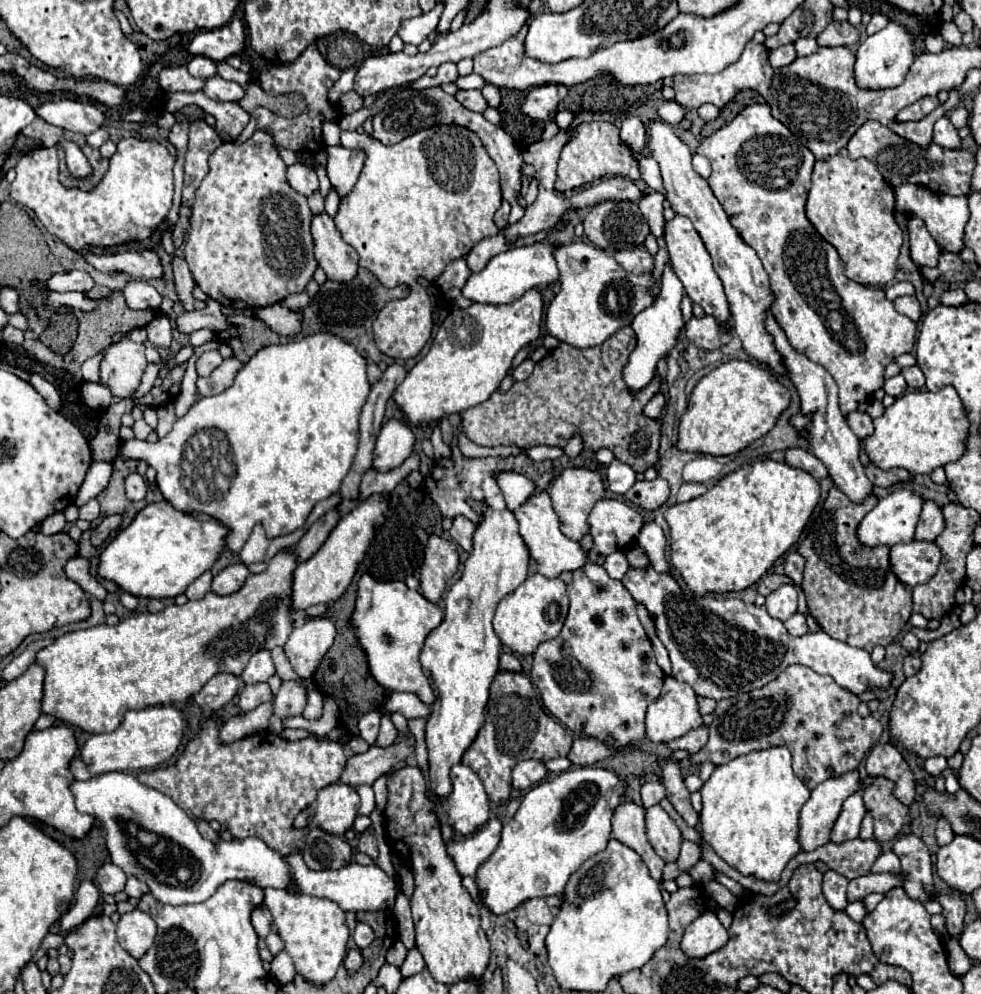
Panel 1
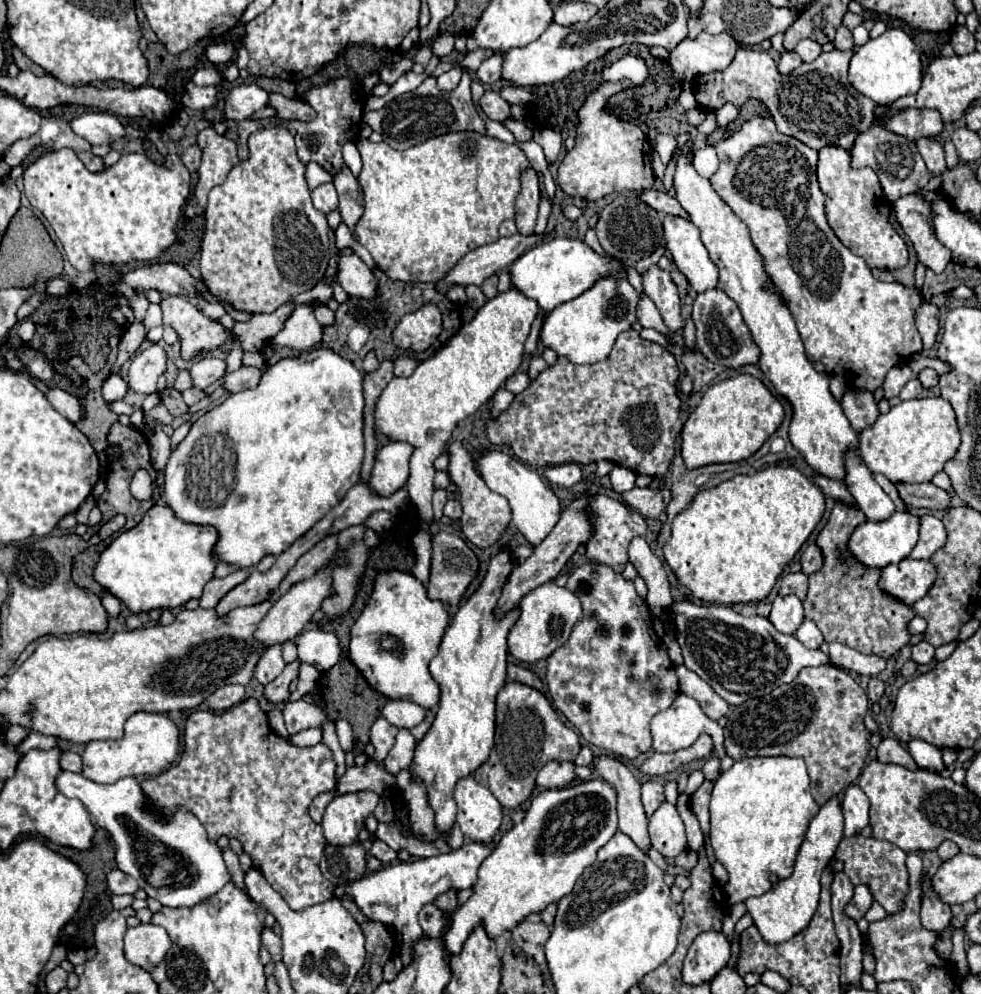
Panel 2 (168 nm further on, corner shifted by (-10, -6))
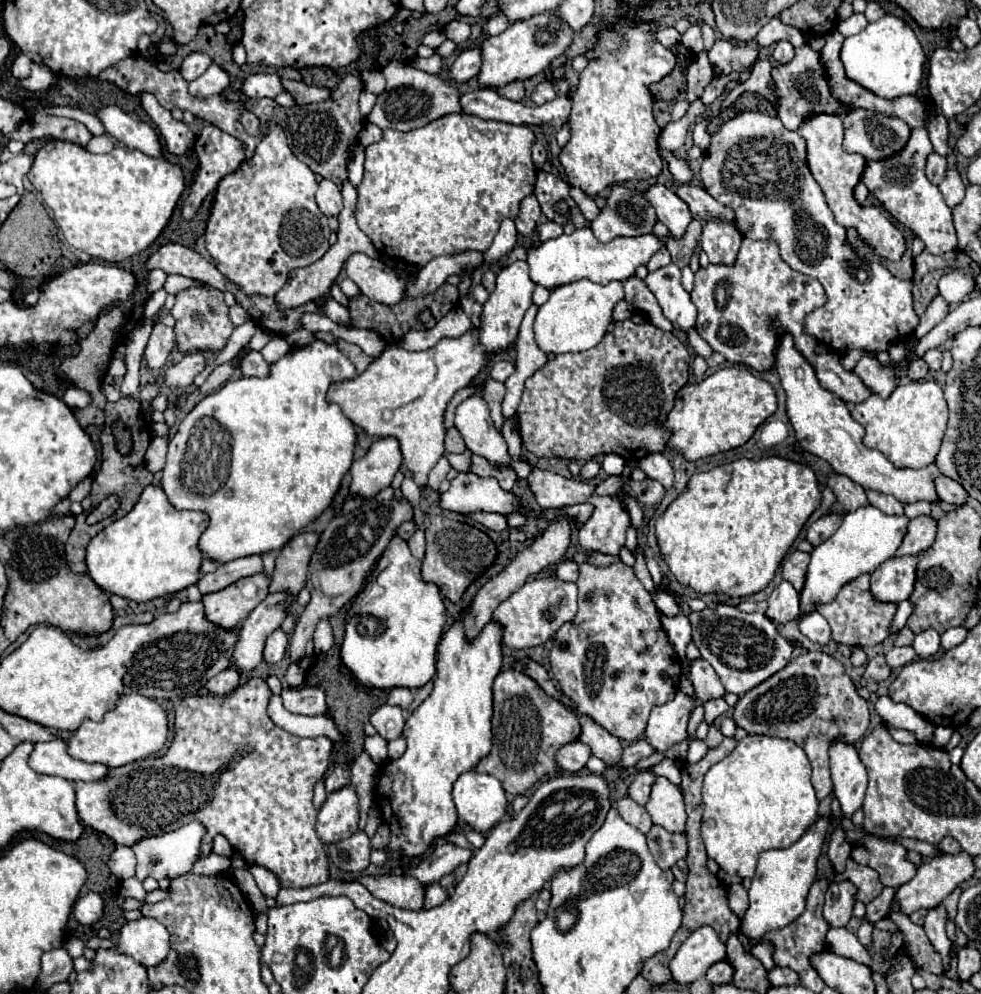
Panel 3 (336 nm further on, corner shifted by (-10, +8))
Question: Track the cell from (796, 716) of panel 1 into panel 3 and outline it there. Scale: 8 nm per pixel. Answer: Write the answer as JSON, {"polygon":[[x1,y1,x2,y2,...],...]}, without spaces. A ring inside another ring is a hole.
{"polygon":[[813,650,801,654,769,680,743,694,735,706,733,720,737,726,745,728,747,734,767,734,797,742,813,766,811,784,817,798,823,800,833,792,829,774,829,744,839,734,843,734,845,740,859,740,869,726,869,708,857,694,843,664,823,650]]}

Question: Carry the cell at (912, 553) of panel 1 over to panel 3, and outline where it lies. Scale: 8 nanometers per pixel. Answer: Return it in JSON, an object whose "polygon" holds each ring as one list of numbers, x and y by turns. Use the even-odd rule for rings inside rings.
{"polygon":[[901,556,889,558,871,574,871,594,879,602,899,604,907,600,915,584,917,558]]}

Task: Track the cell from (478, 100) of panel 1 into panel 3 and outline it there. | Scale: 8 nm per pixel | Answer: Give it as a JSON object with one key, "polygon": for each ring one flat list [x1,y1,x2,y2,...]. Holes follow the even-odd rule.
{"polygon":[[509,82,509,84,505,84,505,86,501,86,501,88,497,88,497,92,503,96,503,98,509,98,509,100,523,100,525,98,525,86,523,86,523,82]]}

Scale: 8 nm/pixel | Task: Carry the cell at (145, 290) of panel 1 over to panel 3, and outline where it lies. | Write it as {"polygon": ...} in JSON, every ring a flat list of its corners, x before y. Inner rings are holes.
{"polygon":[[189,288,177,294,177,302,171,310,175,318,175,336,177,336,177,348,181,352,221,352,235,330,233,322,229,320,229,308,223,302,221,290,205,290,205,288]]}

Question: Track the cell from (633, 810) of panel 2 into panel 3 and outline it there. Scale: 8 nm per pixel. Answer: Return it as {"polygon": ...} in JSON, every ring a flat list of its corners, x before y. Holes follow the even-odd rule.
{"polygon":[[577,714,577,718,579,718,579,724,581,724,579,740,585,742,591,748,593,756,605,760,607,766,625,774,625,768,619,766,619,758,621,758,621,752,623,752,619,738,609,734,603,726,599,726,593,718,587,718,585,714]]}

